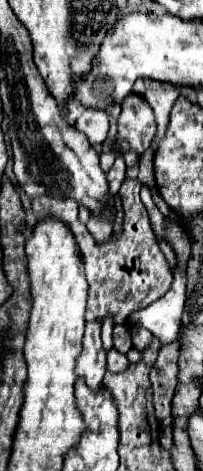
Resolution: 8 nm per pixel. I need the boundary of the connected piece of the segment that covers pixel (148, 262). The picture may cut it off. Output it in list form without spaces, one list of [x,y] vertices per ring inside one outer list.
[[[124,180],[122,188],[120,188],[120,196],[122,196],[122,204],[124,204],[122,234],[106,240],[102,246],[94,242],[92,234],[78,220],[78,204],[74,200],[70,200],[70,198],[58,200],[52,196],[40,196],[40,198],[32,200],[32,208],[38,216],[38,220],[44,216],[54,216],[54,218],[62,220],[64,224],[68,224],[76,236],[76,242],[80,246],[80,254],[84,260],[86,280],[90,284],[86,320],[96,320],[96,318],[102,320],[106,314],[112,314],[116,324],[124,324],[134,310],[146,308],[148,304],[156,302],[170,290],[172,272],[152,234],[146,208],[140,200],[140,186],[142,184],[138,180]]]

